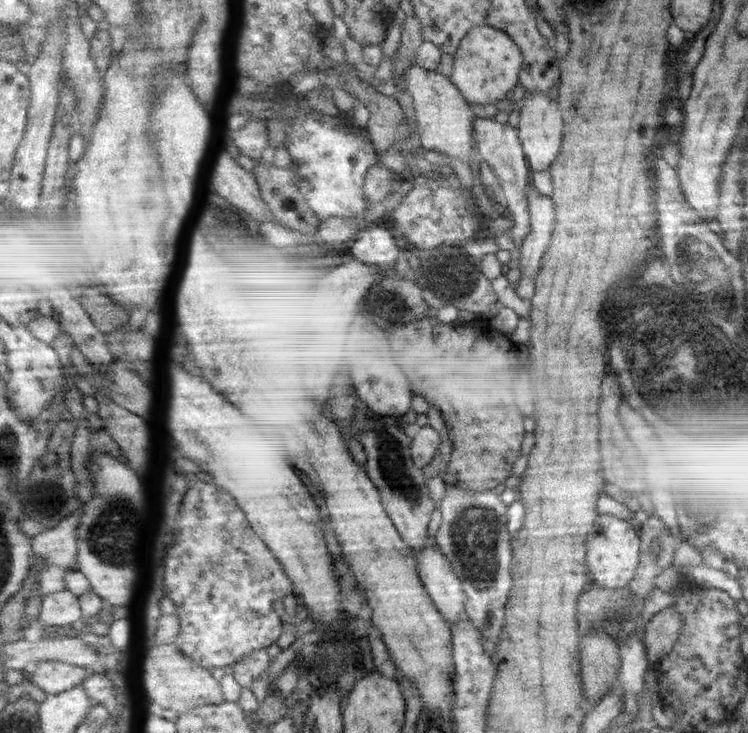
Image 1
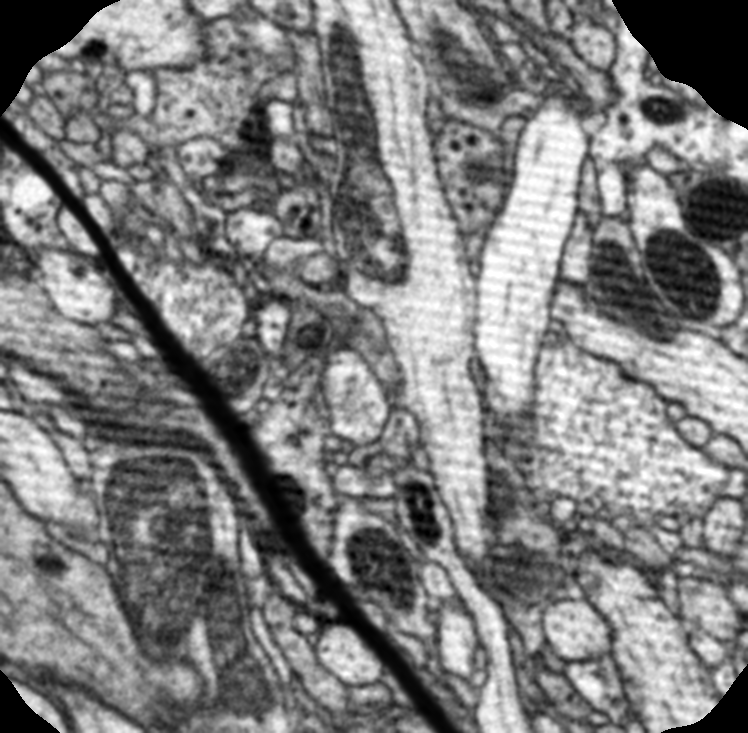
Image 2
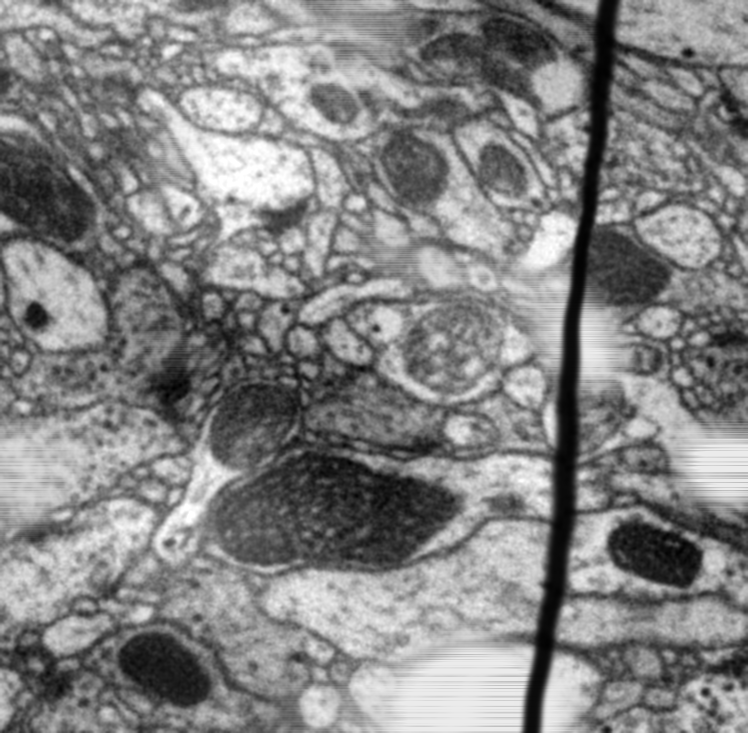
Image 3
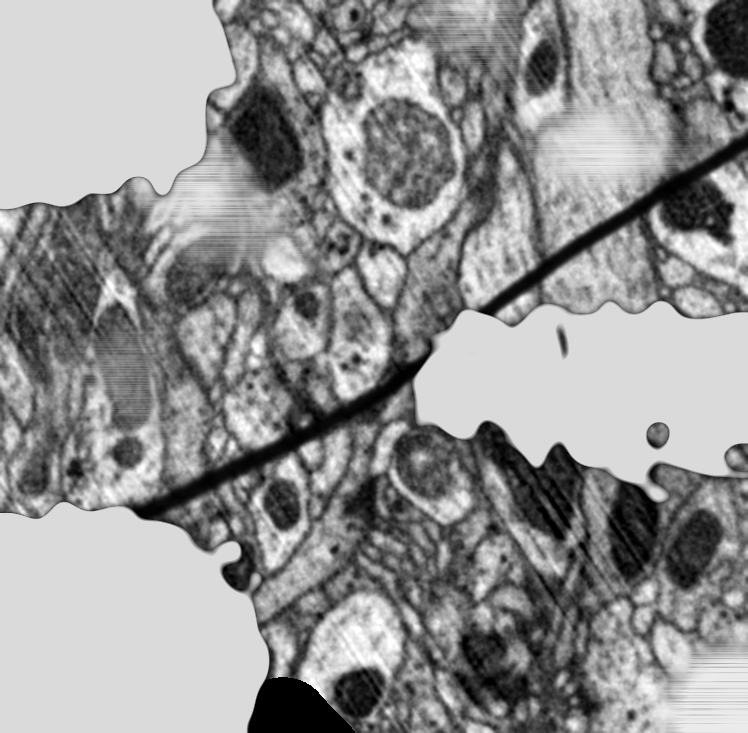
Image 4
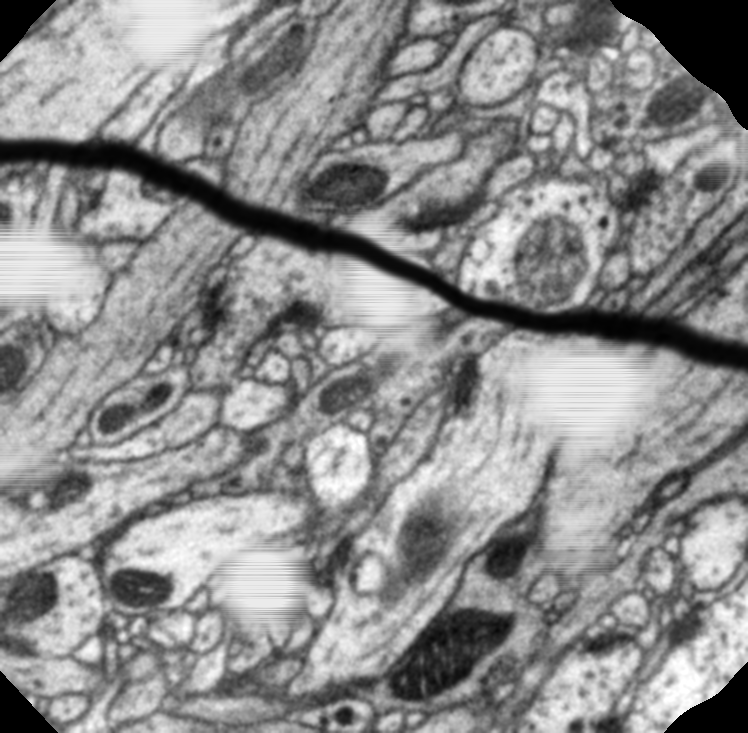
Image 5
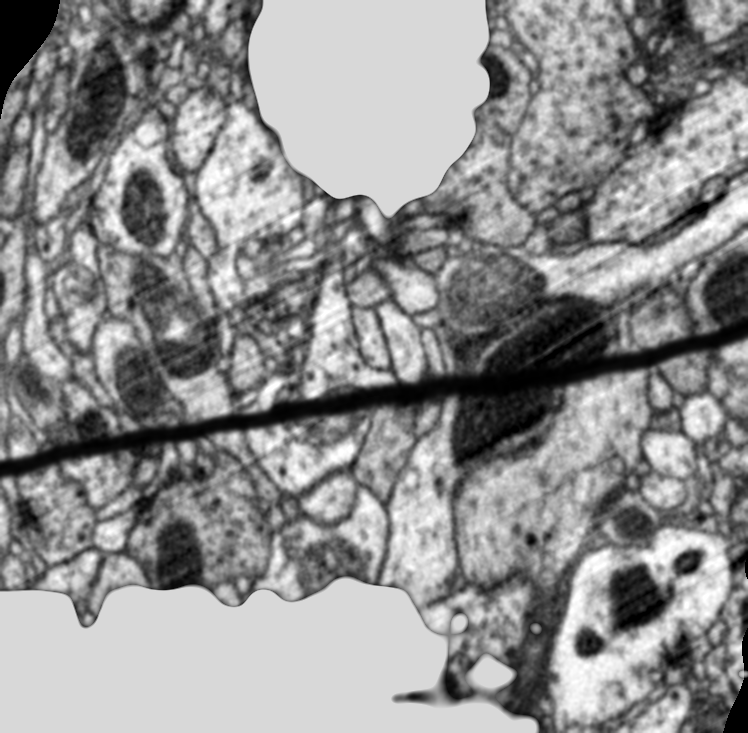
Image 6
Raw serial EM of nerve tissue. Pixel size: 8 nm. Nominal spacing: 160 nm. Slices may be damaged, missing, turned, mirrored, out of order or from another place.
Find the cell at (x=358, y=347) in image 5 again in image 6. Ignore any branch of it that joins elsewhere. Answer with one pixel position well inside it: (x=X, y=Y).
(x=374, y=346)

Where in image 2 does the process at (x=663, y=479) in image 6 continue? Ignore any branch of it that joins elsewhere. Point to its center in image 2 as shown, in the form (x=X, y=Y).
(x=596, y=44)

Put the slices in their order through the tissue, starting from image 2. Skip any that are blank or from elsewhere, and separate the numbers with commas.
2, 1, 5, 4, 3, 6

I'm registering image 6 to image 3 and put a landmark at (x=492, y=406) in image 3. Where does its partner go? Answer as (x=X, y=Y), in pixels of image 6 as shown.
(x=366, y=443)

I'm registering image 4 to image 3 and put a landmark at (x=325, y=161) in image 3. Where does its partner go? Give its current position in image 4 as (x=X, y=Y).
(x=185, y=466)

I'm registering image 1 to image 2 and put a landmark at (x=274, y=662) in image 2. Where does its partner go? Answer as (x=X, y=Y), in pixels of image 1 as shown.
(x=666, y=506)

